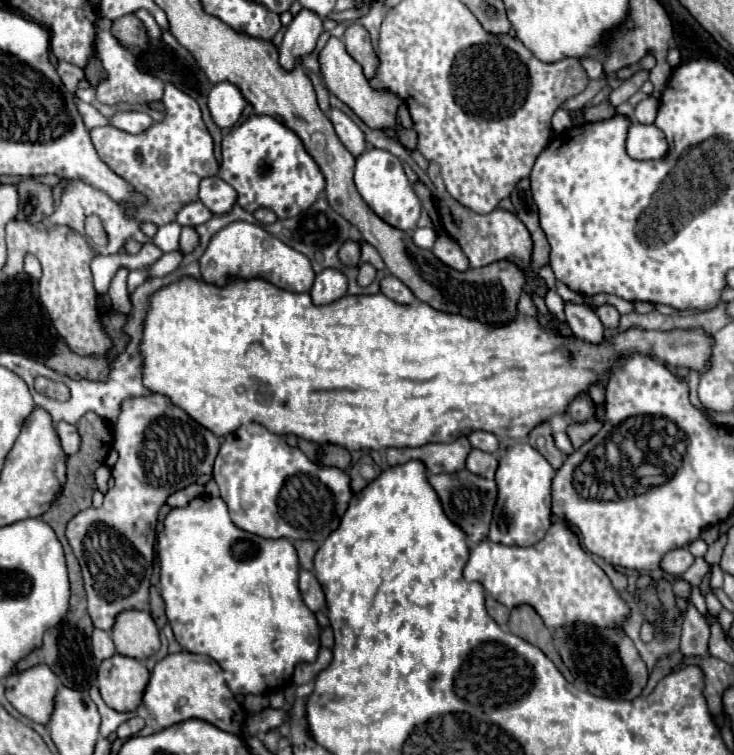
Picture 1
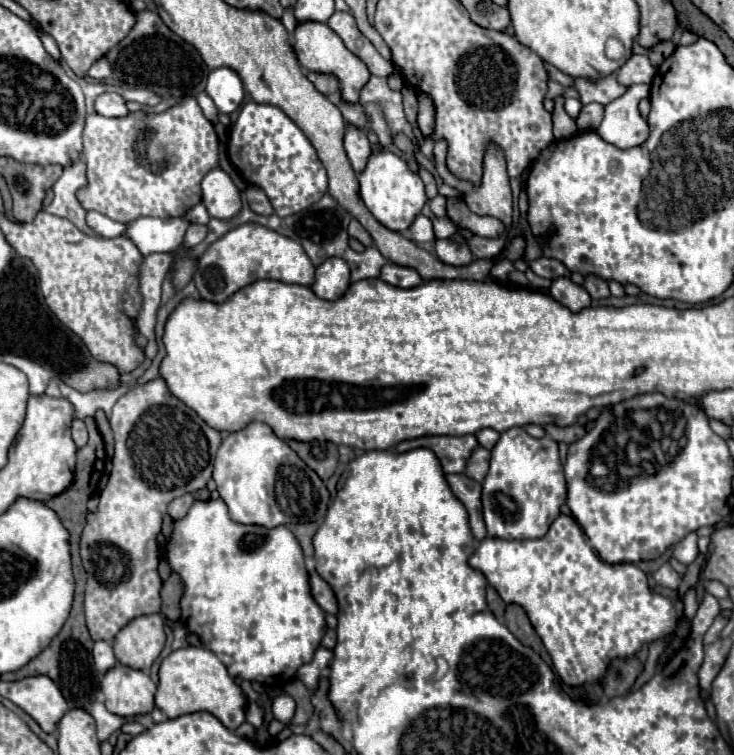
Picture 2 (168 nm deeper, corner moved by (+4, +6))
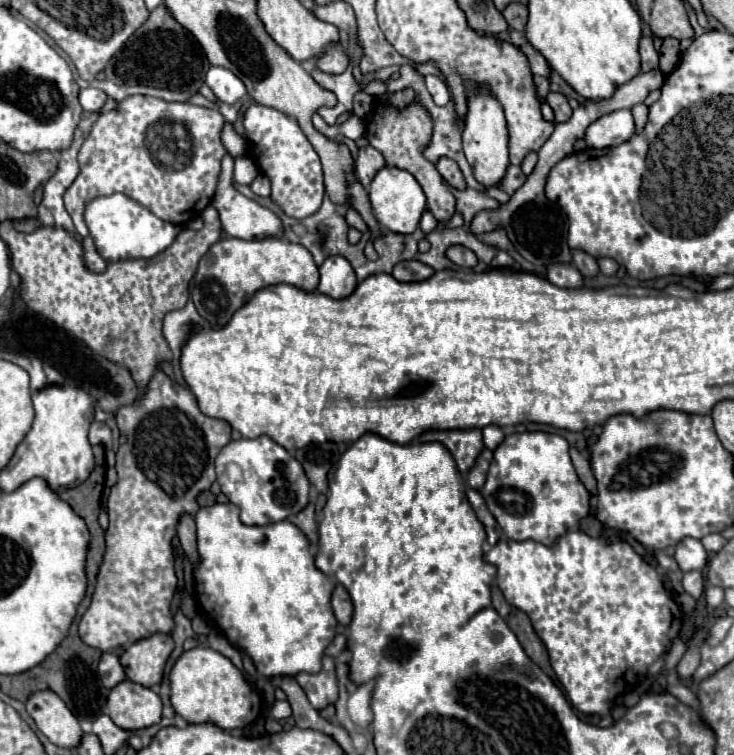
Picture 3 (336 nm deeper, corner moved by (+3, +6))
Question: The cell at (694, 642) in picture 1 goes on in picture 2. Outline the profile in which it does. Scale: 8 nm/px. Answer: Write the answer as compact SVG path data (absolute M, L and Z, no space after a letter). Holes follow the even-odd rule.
M691 590L685 596L685 618L687 618L687 622L693 620L695 612L697 612L697 598L695 598L695 590Z

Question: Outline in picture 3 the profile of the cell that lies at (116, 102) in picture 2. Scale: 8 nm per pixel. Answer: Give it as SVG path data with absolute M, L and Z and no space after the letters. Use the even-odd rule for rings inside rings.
M92 86L80 90L80 96L78 98L80 98L80 106L84 110L88 110L88 112L98 112L102 108L102 104L108 100L108 96L102 90L92 88Z

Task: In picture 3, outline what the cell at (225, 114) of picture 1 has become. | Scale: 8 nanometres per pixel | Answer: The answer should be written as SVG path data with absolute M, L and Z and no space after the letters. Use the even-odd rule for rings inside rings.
M212 66L208 70L206 84L210 86L210 90L220 102L232 104L246 94L246 86L242 84L242 80L234 76L228 68L220 68L220 66Z

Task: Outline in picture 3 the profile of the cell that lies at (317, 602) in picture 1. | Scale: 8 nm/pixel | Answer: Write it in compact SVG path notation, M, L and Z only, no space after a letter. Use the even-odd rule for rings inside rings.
M336 584L336 590L332 594L332 608L334 608L334 614L336 614L336 620L342 624L342 626L348 626L350 620L352 620L352 600L350 600L350 594L348 590L342 586L342 584Z

